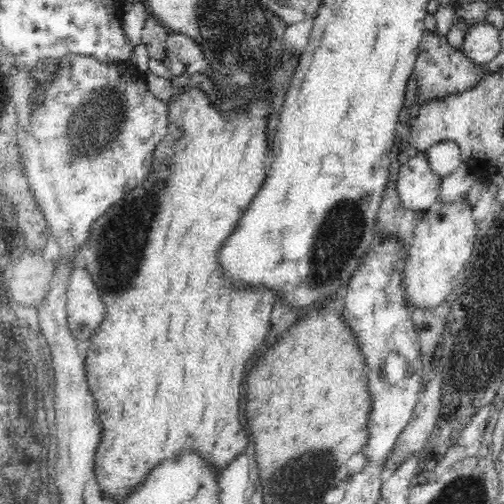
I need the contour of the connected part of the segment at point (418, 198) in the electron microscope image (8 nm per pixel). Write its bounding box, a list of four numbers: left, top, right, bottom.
[397,152,441,212]

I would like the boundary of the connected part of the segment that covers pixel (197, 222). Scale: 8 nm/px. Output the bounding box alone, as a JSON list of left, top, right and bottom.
[80,84,277,503]

